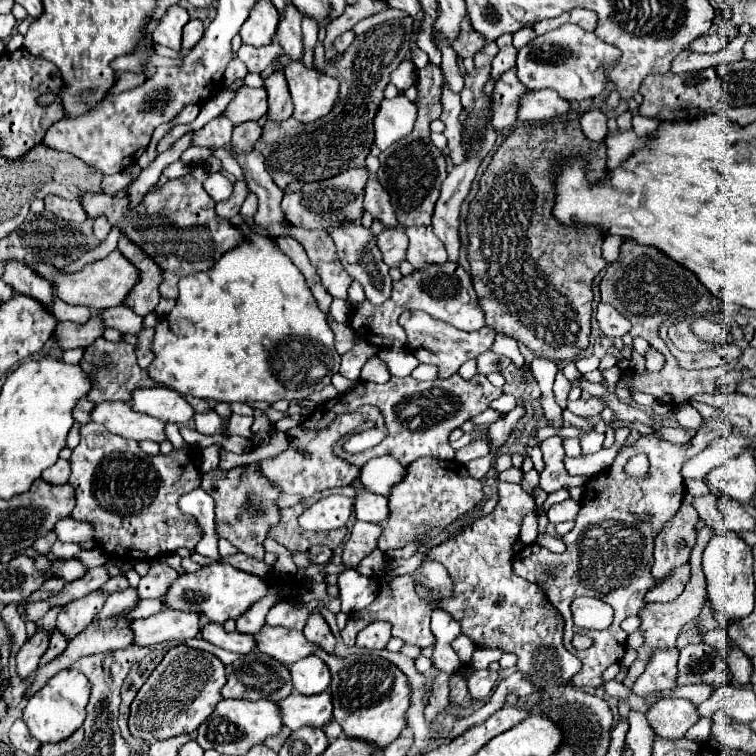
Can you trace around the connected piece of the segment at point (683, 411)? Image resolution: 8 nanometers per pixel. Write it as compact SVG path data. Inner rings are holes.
M681 404L675 408L675 418L679 422L680 426L690 430L698 430L703 423L701 422L701 416L697 410L693 410L689 404Z

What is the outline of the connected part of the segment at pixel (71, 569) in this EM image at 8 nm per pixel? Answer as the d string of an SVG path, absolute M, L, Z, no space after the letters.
M71 558L67 562L55 562L55 574L53 576L59 576L65 582L71 582L71 580L77 580L77 578L85 576L85 572L87 572L87 568L79 560Z

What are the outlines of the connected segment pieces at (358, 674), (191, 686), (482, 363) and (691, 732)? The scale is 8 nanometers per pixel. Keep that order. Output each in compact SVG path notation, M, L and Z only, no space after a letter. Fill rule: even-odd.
M315 652L331 672L329 692L333 698L333 720L343 728L343 734L353 740L369 742L377 752L387 748L407 726L405 712L409 704L409 686L405 674L385 658L373 654L351 654L347 658Z
M183 644L171 648L131 702L129 732L145 742L193 734L221 700L225 678L225 666L213 654Z
M485 352L481 356L477 356L477 372L481 374L491 374L491 372L501 372L509 366L509 358L507 356L501 356L501 354L495 354L495 352Z
M699 718L699 720L687 730L685 738L693 740L693 742L707 742L709 736L711 736L711 730L709 730L709 728L711 728L711 720Z

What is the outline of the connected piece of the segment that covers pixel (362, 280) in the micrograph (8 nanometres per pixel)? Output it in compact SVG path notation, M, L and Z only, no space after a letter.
M353 224L353 226L333 230L331 238L335 240L341 264L345 266L349 276L353 276L353 280L357 280L363 286L365 298L371 304L383 304L391 296L391 282L393 280L389 276L389 268L383 264L381 252L379 252L379 248L377 248L377 244L375 244L375 240L371 236L371 230L363 228L361 224Z

